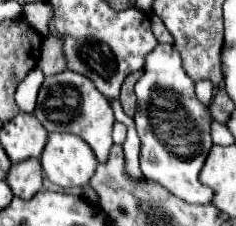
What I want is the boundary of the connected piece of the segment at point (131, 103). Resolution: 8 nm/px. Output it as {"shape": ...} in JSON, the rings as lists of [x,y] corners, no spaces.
{"shape":[[[135,71],[135,73],[131,73],[131,75],[125,79],[123,87],[121,87],[119,101],[121,101],[121,105],[123,105],[123,111],[125,111],[129,117],[133,117],[133,115],[135,115],[137,99],[135,99],[135,91],[133,91],[133,87],[135,87],[137,79],[141,77],[141,73],[143,73],[143,71]]]}

